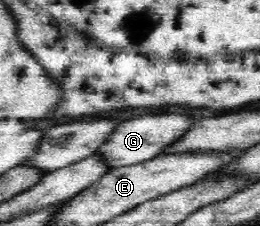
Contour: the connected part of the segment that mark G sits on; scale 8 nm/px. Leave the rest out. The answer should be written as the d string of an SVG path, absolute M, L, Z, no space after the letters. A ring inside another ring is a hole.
M165 112L145 114L139 118L129 119L121 122L95 153L105 159L105 163L109 165L109 170L113 167L128 167L132 164L139 164L161 155L165 148L176 144L177 140L181 140L181 136L191 128L191 124L195 120L195 117L186 113L183 115L182 113Z

